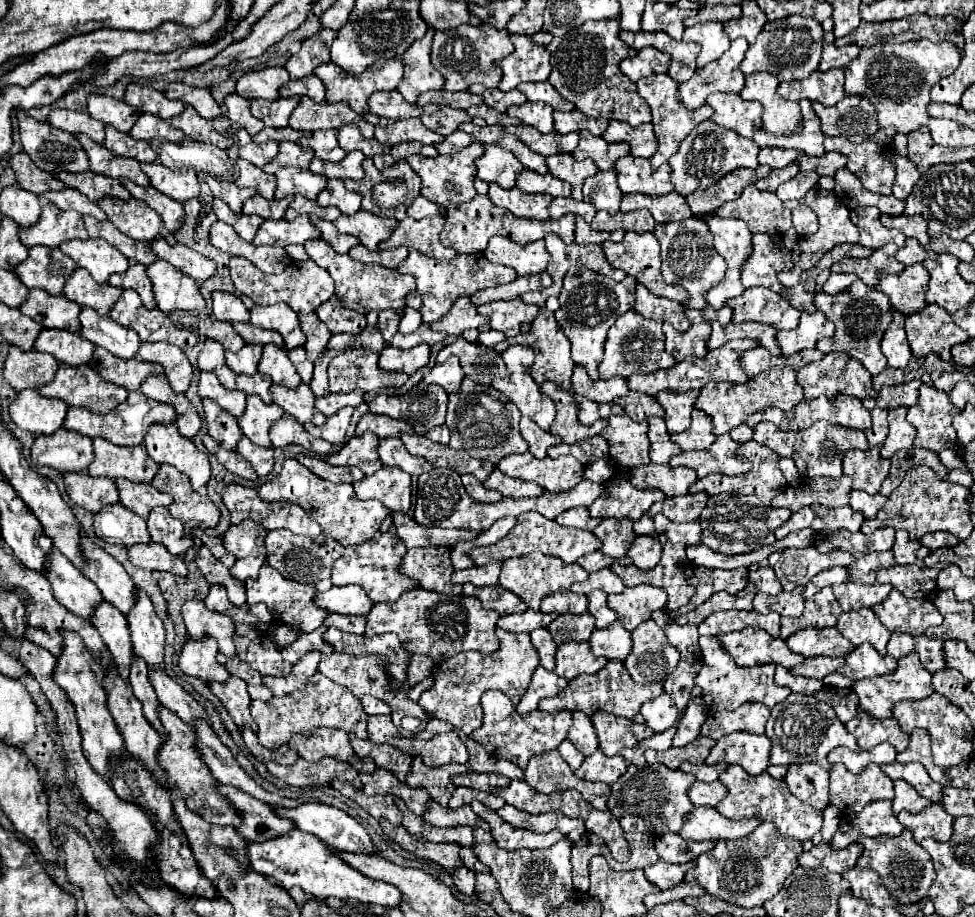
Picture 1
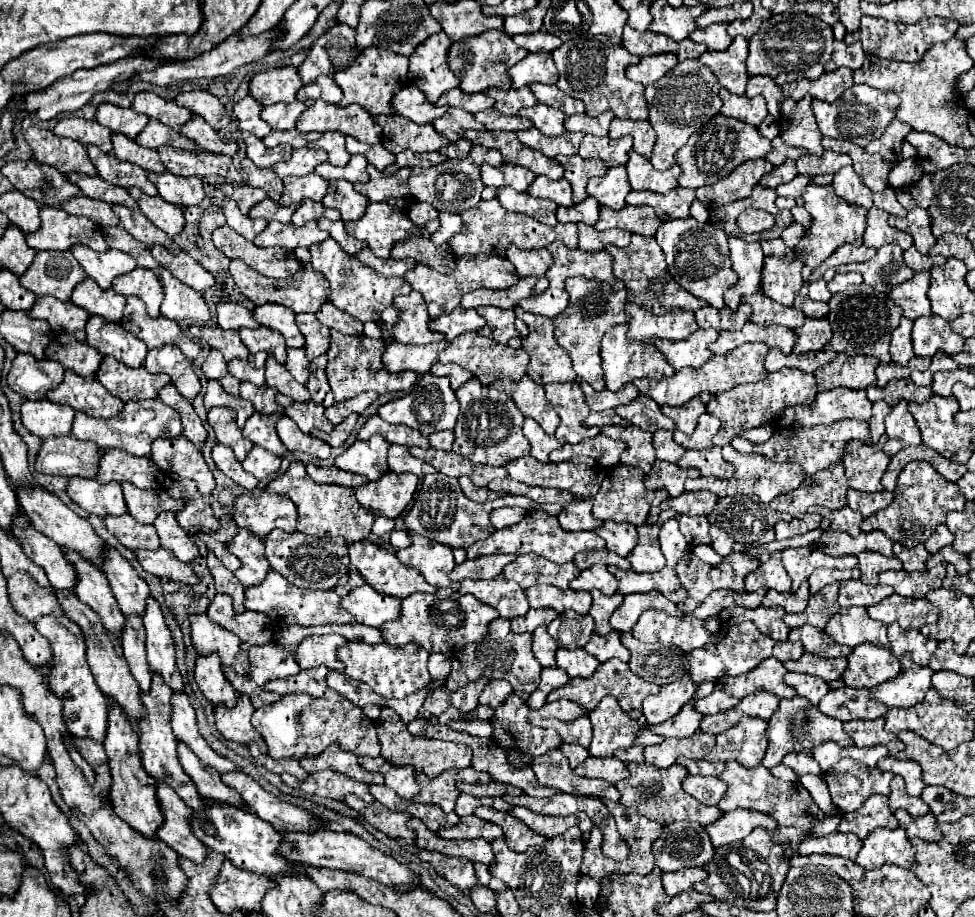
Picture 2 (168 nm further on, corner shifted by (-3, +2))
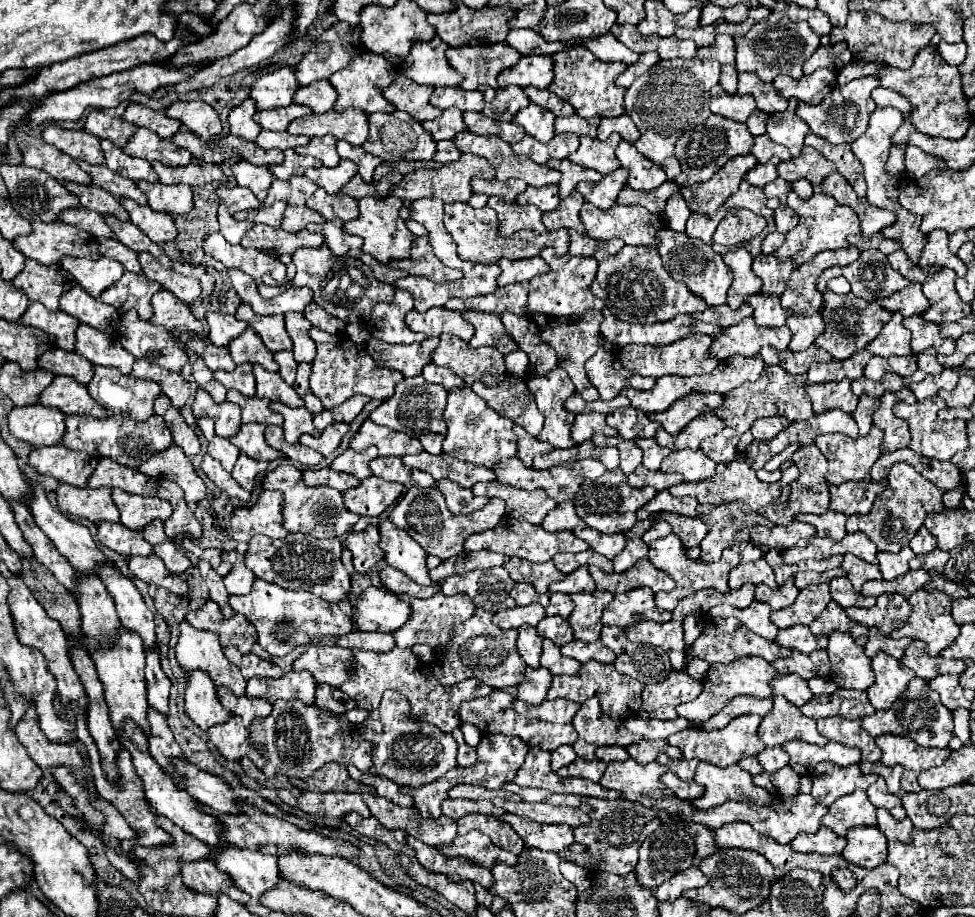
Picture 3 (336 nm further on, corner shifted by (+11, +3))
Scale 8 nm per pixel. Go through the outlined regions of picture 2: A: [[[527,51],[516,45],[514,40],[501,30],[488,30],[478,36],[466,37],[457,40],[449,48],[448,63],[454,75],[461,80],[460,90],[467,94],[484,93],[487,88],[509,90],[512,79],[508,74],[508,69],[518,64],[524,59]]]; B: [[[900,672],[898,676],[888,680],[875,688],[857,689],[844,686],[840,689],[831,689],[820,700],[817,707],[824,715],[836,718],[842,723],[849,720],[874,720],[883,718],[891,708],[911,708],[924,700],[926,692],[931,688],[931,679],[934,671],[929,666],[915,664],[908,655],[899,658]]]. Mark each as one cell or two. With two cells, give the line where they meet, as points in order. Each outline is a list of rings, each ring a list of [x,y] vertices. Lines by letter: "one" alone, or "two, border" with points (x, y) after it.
A: one
B: two, border (870, 689), (869, 692), (889, 708)

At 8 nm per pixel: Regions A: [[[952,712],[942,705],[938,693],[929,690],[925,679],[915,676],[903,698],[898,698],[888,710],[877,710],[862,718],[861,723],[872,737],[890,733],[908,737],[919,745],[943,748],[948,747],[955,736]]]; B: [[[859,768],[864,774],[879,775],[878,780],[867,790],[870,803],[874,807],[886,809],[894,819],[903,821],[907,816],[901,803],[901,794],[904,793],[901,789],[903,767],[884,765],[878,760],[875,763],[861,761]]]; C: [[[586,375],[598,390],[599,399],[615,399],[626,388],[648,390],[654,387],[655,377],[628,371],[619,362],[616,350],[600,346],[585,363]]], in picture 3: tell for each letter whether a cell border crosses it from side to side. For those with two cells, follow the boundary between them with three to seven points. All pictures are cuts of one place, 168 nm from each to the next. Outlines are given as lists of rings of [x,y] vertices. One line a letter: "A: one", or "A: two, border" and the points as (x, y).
A: one
B: two, border (879, 776), (885, 780), (886, 787), (893, 794), (900, 796)
C: one

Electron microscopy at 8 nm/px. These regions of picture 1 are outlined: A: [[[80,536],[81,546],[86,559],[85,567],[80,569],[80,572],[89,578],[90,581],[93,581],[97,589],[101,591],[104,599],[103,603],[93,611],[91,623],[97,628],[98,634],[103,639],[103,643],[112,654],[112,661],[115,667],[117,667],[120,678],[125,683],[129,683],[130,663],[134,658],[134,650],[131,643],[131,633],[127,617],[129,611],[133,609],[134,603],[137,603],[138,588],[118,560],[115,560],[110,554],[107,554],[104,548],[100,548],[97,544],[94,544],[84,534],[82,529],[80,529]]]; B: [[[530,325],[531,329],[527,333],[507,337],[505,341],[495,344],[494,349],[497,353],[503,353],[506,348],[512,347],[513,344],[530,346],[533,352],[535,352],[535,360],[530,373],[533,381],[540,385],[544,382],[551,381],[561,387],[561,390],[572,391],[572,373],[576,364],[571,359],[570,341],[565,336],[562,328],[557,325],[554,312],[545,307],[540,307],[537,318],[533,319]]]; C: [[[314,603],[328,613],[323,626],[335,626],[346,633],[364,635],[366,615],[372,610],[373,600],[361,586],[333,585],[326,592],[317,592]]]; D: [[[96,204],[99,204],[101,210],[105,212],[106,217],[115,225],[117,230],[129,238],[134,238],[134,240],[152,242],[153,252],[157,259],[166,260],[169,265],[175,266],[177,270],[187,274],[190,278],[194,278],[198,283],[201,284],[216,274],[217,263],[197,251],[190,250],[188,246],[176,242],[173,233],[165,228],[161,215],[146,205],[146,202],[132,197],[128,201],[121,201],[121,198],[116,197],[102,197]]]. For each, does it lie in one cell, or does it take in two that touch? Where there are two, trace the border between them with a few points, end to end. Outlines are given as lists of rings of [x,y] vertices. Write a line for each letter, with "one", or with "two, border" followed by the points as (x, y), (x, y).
A: two, border (104, 601), (108, 601), (126, 617)
B: one
C: two, border (328, 613), (338, 612), (365, 617)
D: two, border (151, 241), (160, 236), (172, 244), (176, 242)

